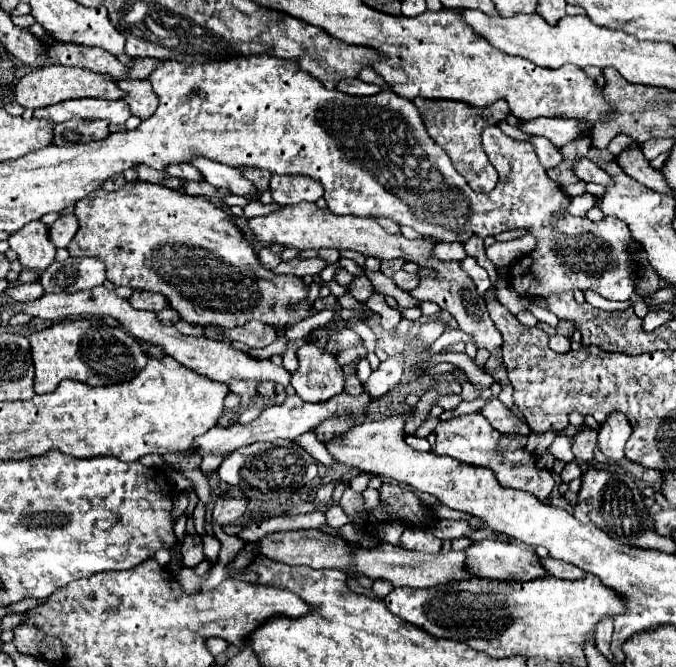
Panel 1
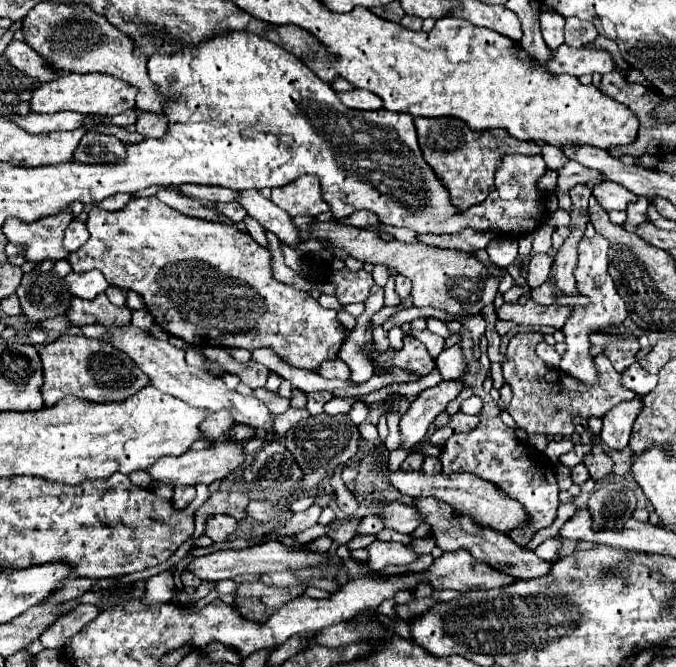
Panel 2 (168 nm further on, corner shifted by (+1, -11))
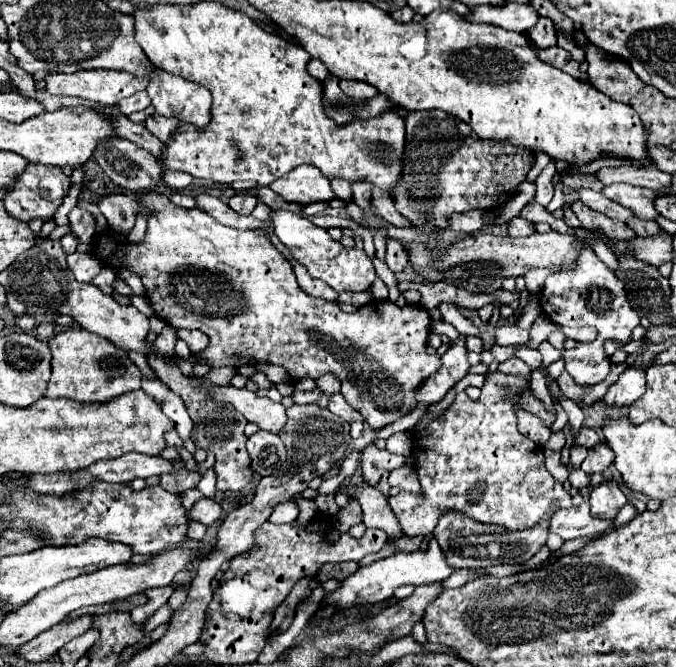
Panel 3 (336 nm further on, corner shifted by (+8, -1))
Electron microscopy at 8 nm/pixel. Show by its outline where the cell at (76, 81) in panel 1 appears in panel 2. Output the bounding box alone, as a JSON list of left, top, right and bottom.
[30,73,136,115]

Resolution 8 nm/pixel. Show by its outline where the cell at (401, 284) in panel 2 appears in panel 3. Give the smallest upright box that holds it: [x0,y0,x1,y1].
[385,237,407,273]

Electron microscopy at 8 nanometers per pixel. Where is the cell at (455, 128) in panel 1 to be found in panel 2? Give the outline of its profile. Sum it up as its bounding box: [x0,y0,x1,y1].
[414,117,540,211]

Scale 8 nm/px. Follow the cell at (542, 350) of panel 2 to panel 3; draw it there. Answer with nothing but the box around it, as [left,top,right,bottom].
[495,325,529,345]

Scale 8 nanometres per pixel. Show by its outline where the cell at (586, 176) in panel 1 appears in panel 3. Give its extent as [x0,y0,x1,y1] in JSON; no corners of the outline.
[601,183,659,221]

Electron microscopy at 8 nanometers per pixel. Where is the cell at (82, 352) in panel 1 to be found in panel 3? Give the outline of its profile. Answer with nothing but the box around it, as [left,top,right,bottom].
[47,331,141,403]

